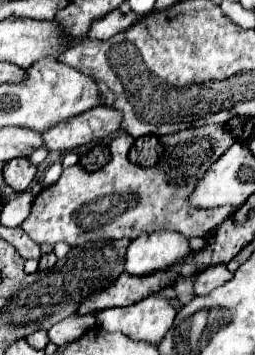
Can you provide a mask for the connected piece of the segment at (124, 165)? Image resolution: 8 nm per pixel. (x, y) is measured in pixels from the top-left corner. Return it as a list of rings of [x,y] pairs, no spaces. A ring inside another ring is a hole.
[[[203,125],[163,135],[159,141],[163,145],[163,155],[157,165],[141,167],[127,159],[135,139],[131,135],[115,137],[111,141],[111,159],[107,165],[93,173],[85,171],[81,165],[65,169],[55,185],[37,195],[31,215],[21,223],[21,229],[39,245],[65,241],[71,247],[97,239],[135,239],[143,231],[151,233],[159,229],[177,231],[185,237],[207,237],[211,229],[221,225],[235,209],[229,205],[211,211],[197,209],[189,203],[189,195],[213,161],[237,139],[223,125]],[[183,227],[187,231],[183,231]]]

